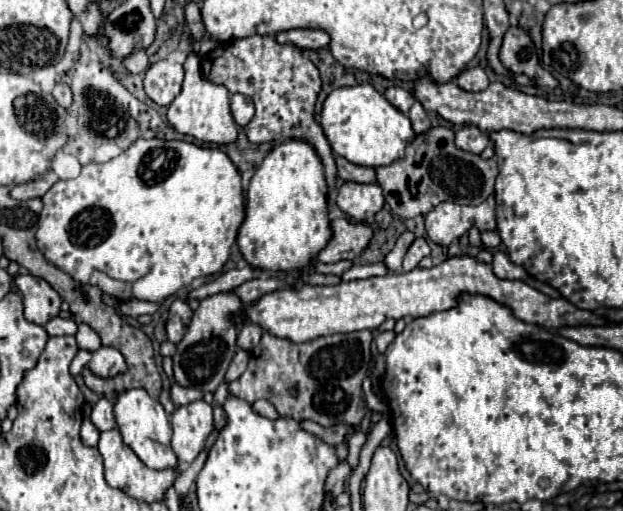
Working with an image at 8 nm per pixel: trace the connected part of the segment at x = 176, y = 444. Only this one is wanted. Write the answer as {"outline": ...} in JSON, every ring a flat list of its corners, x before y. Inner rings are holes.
{"outline":[[203,399,177,407,171,415,171,427,171,449,179,461,191,463,203,451,205,439,213,431,213,409]]}

